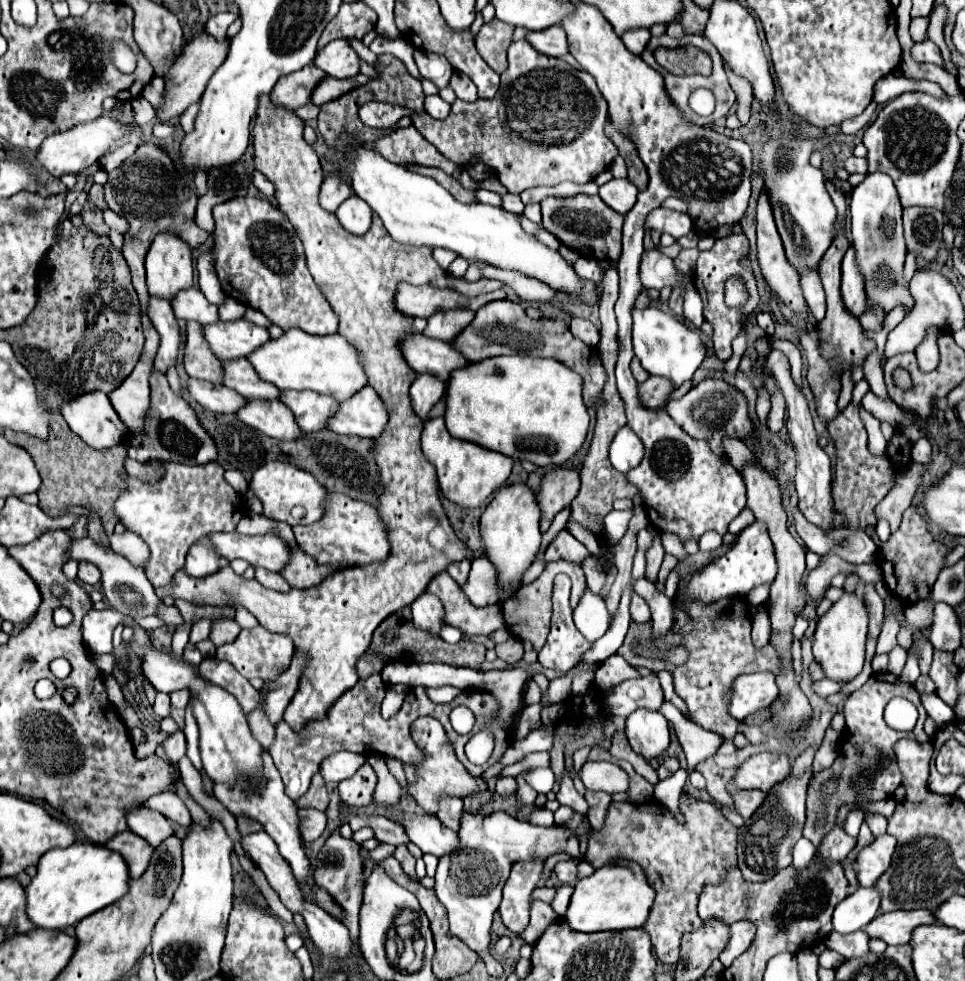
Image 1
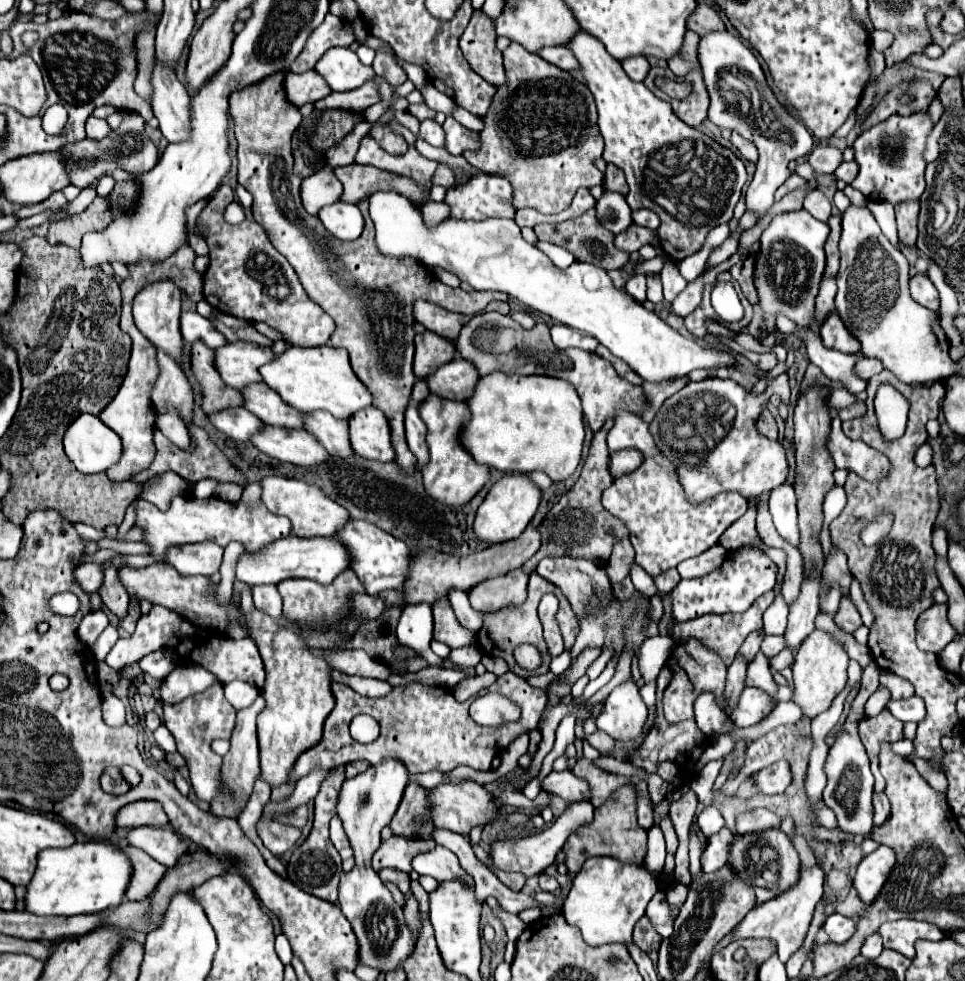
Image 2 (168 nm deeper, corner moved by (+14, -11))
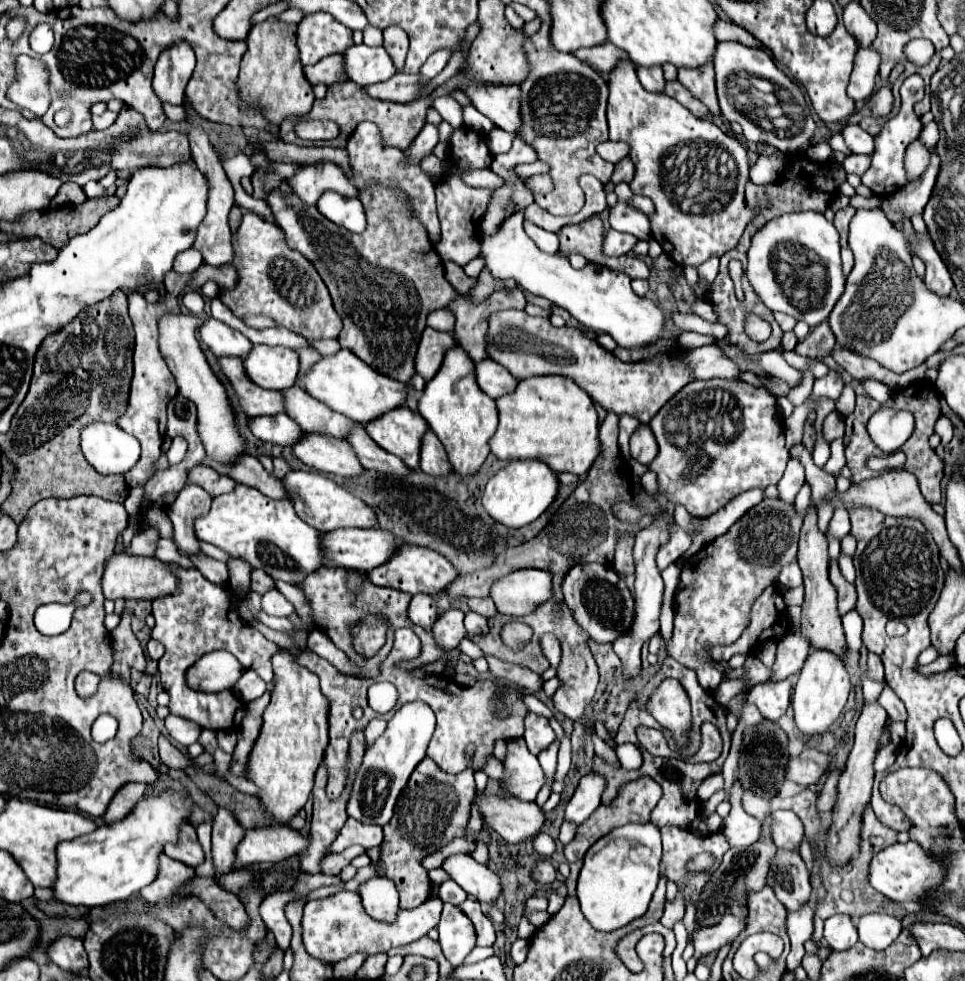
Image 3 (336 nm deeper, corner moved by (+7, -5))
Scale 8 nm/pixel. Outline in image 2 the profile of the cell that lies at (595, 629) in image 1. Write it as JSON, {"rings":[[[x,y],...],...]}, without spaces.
{"rings":[[[566,650],[566,652],[562,652],[558,658],[552,660],[552,664],[550,664],[550,672],[558,676],[558,674],[562,674],[562,672],[570,666],[570,662],[572,662],[572,656],[570,656],[570,650]]]}

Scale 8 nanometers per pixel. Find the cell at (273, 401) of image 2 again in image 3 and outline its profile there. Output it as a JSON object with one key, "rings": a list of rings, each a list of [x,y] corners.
{"rings":[[[293,386],[283,390],[287,414],[309,434],[323,434],[333,438],[347,438],[353,430],[353,426],[361,426],[347,416],[329,410],[323,402],[317,402],[317,398],[311,398],[303,388]]]}

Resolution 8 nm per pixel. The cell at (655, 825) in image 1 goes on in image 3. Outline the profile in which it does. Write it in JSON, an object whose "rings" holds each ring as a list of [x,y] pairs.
{"rings":[[[643,776],[643,778],[635,780],[635,782],[625,784],[625,786],[619,790],[619,796],[615,798],[615,802],[611,802],[611,806],[603,806],[603,804],[601,804],[601,806],[591,814],[589,822],[583,822],[583,824],[579,826],[575,840],[565,846],[565,858],[567,858],[567,862],[583,860],[585,852],[587,852],[601,836],[605,836],[607,832],[611,832],[611,830],[617,828],[617,826],[623,826],[623,824],[629,824],[629,822],[647,824],[647,822],[649,822],[649,814],[651,814],[651,810],[657,806],[659,798],[661,798],[661,786],[659,786],[653,778],[649,778],[649,776]]]}

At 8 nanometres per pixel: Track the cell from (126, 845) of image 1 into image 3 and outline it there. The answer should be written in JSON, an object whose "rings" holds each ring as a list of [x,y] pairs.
{"rings":[[[165,854],[159,858],[159,864],[161,864],[161,870],[159,870],[157,880],[141,890],[141,896],[151,904],[163,902],[165,898],[169,898],[169,894],[173,894],[173,890],[177,890],[177,886],[183,886],[187,880],[191,880],[195,876],[193,868],[189,868],[183,862],[177,862]]]}

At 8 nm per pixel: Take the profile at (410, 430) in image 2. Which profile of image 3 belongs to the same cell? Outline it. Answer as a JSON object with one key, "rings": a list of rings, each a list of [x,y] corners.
{"rings":[[[431,430],[425,434],[421,446],[421,470],[429,476],[445,476],[453,472],[453,466],[447,460],[447,452],[443,444]]]}

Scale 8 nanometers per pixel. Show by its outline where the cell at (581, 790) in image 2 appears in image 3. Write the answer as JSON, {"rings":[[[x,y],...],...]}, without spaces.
{"rings":[[[523,738],[507,740],[507,756],[503,766],[505,778],[501,780],[501,788],[523,802],[535,802],[537,792],[545,784],[545,774],[537,756],[529,752]]]}

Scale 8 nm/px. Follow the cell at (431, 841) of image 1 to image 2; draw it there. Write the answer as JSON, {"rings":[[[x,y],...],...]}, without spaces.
{"rings":[[[436,846],[430,852],[422,852],[418,856],[414,856],[412,860],[412,868],[422,874],[422,876],[432,876],[436,880],[454,880],[460,878],[462,882],[466,882],[468,886],[474,886],[474,880],[462,870],[462,866],[458,864],[458,858],[454,852],[450,852],[444,846]]]}

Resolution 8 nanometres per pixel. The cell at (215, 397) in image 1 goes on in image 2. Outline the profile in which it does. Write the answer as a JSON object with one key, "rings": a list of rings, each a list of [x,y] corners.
{"rings":[[[226,408],[222,412],[208,414],[210,424],[234,440],[248,440],[264,424],[244,408]]]}

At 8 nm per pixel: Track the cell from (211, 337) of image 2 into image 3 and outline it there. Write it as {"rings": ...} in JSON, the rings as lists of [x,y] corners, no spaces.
{"rings":[[[215,318],[203,322],[201,340],[217,358],[225,358],[225,356],[245,358],[245,354],[249,354],[249,350],[253,348],[253,344],[241,332],[229,328],[227,324]]]}

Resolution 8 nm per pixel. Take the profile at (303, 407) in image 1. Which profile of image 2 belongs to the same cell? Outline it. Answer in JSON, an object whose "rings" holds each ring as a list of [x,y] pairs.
{"rings":[[[306,412],[306,432],[314,434],[316,440],[328,450],[332,456],[350,456],[350,442],[348,442],[348,430],[346,420],[338,420],[330,416],[330,412]]]}

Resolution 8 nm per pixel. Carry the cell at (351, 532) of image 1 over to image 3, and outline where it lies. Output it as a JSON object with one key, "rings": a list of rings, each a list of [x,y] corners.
{"rings":[[[403,544],[401,550],[397,550],[389,558],[389,562],[385,562],[383,566],[379,566],[379,568],[375,568],[375,570],[369,572],[369,578],[371,578],[373,584],[395,588],[395,590],[407,592],[411,596],[415,596],[415,594],[435,596],[435,594],[447,590],[447,586],[451,582],[455,582],[457,576],[459,576],[459,572],[455,570],[455,566],[445,556],[441,556],[439,552],[435,552],[431,548],[413,546],[413,544]]]}

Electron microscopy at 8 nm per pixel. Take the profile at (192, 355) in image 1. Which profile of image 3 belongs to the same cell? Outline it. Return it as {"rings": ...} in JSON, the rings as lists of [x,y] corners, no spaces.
{"rings":[[[221,358],[219,360],[223,372],[231,380],[237,396],[241,398],[241,404],[247,412],[247,416],[273,416],[279,412],[285,412],[285,404],[281,402],[281,392],[265,390],[249,380],[243,368],[241,358]]]}

